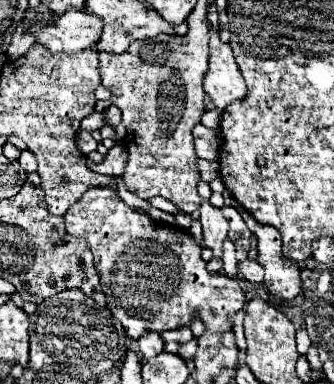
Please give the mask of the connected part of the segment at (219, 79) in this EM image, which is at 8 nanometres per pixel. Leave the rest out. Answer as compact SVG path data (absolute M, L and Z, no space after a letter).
M210 28L210 62L204 90L220 110L224 110L232 100L246 96L246 82L238 70L232 48L220 40L218 30L214 28Z

